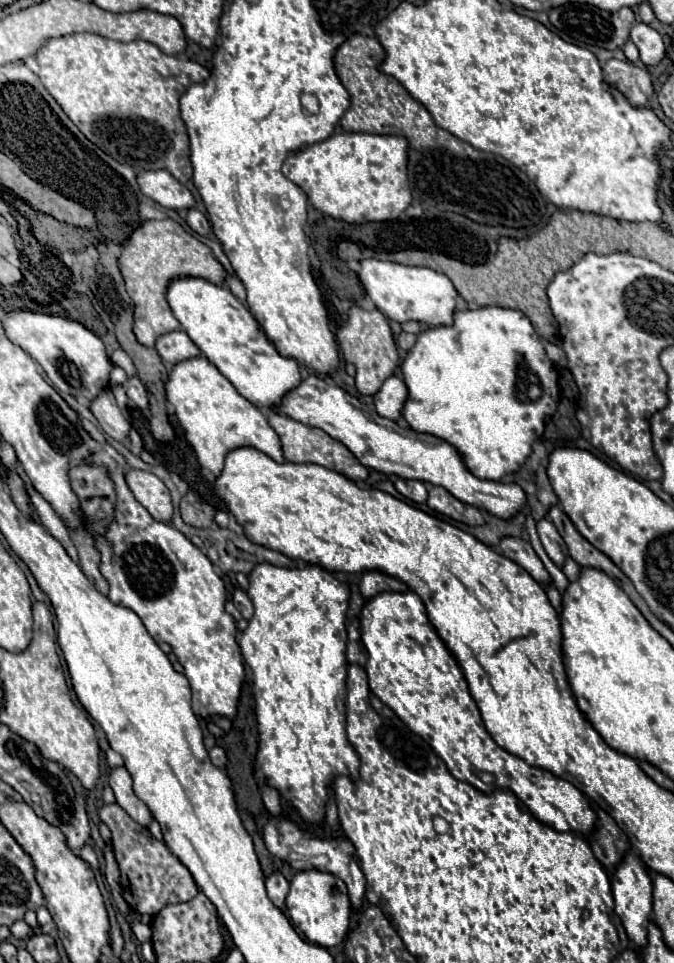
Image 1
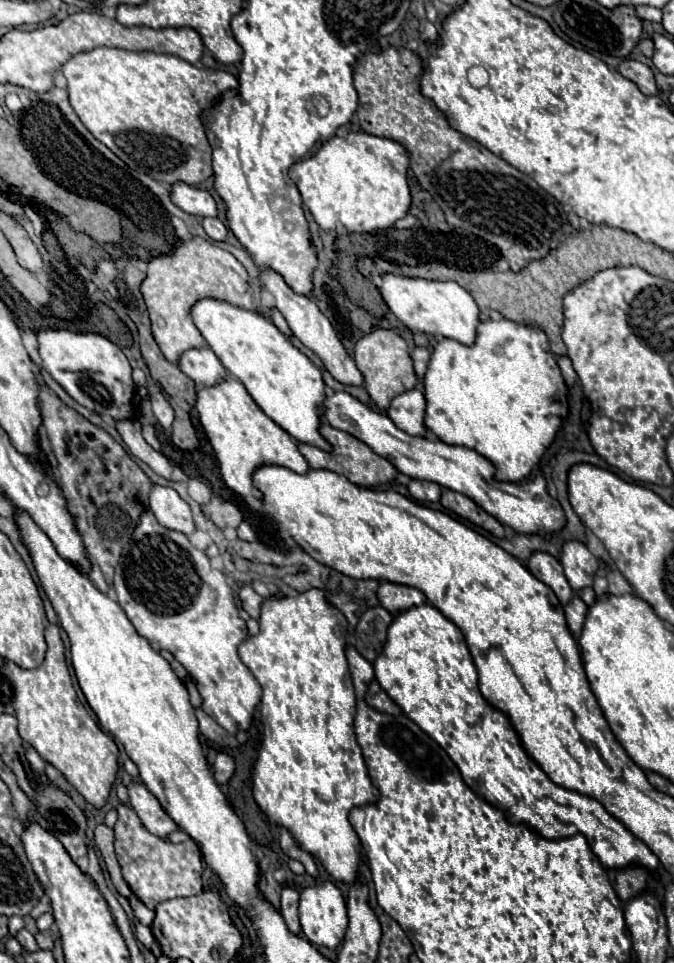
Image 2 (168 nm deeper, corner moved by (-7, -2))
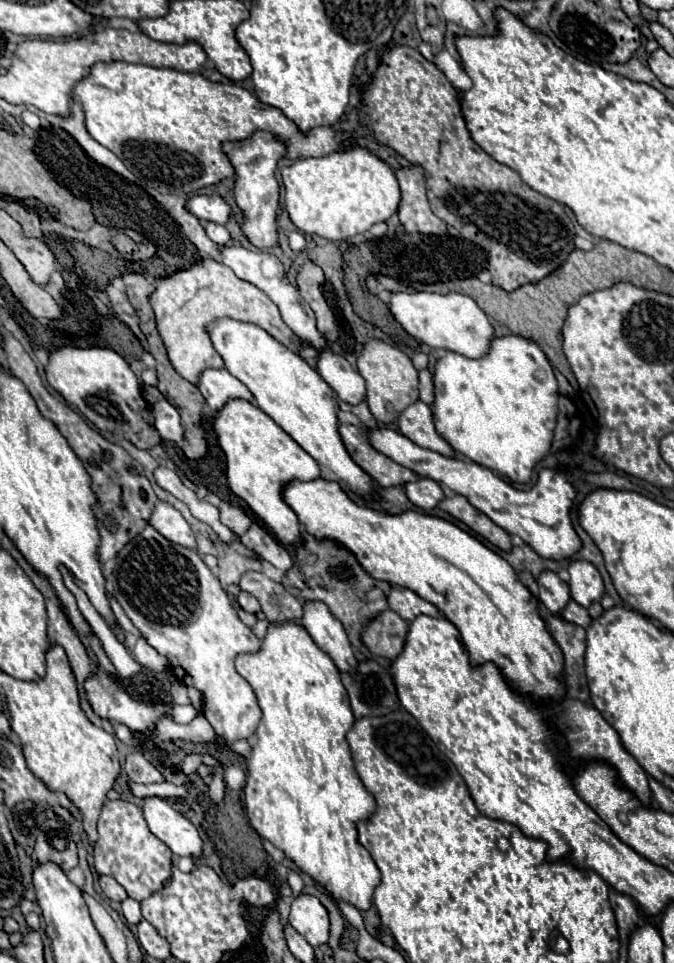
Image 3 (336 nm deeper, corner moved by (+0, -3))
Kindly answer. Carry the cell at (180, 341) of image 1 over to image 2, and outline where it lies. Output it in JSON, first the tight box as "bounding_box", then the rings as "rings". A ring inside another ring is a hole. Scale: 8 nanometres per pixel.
{"bounding_box":[178,347,226,387],"rings":[[[210,347],[188,349],[178,359],[180,371],[184,371],[198,387],[216,385],[226,377],[226,369]]]}

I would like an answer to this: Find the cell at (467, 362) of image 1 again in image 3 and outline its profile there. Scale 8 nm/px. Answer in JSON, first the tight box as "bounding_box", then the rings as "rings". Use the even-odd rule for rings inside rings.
{"bounding_box":[435,336,557,482],"rings":[[[521,336],[491,342],[489,354],[471,360],[447,352],[435,366],[437,432],[471,462],[513,482],[529,482],[533,466],[549,452],[557,424],[557,380],[543,350]]]}

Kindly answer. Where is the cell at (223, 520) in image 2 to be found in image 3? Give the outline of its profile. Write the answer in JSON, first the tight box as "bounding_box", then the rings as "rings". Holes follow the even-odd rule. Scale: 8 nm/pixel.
{"bounding_box":[219,502,253,536],"rings":[[[223,502],[221,506],[219,506],[219,510],[221,510],[221,522],[225,524],[225,526],[229,526],[235,534],[239,534],[239,536],[243,536],[247,530],[249,530],[249,526],[253,524],[253,520],[241,510],[241,508],[237,508],[237,506],[231,506],[229,502]]]}

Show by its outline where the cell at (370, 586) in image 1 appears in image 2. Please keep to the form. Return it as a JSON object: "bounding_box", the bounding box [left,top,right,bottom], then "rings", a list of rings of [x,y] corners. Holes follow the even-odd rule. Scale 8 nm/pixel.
{"bounding_box":[376,581,426,613],"rings":[[[388,581],[380,583],[376,595],[378,595],[380,605],[390,613],[398,613],[398,611],[404,611],[408,607],[422,605],[426,601],[422,591],[418,591],[414,587],[408,587],[408,585],[388,583]]]}

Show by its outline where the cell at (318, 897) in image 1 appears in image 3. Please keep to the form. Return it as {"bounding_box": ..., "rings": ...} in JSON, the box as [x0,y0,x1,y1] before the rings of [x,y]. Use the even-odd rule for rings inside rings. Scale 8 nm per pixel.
{"bounding_box":[289,894,329,946],"rings":[[[301,894],[289,914],[289,924],[313,946],[327,944],[329,940],[329,914],[327,908],[309,894]]]}

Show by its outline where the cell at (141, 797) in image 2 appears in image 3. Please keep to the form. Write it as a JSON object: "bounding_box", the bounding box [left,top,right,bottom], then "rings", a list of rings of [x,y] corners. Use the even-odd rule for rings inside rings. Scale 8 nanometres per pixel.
{"bounding_box":[143,798,203,858],"rings":[[[145,798],[143,816],[149,830],[165,842],[175,856],[199,858],[203,854],[203,840],[197,826],[161,798]]]}

